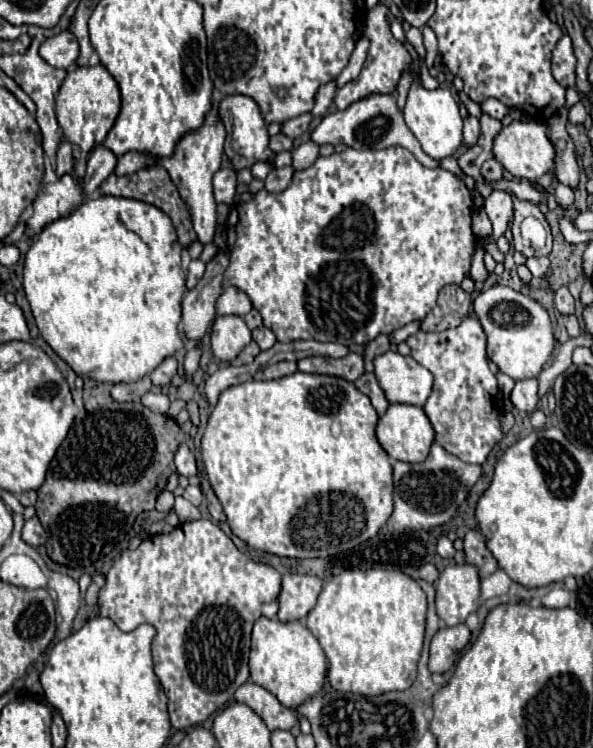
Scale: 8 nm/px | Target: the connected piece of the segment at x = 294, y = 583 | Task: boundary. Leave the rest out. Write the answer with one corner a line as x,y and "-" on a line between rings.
286,574
282,578
278,620
282,622
304,620
306,614
314,608
320,590
322,590
322,580
316,576

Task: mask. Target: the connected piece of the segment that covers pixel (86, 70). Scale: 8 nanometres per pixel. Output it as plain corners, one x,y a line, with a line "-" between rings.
76,66
74,70
68,70
60,92
56,94
56,106
54,106
58,124
62,128
64,138
70,144
80,146
84,154
92,152
98,144
104,142
108,130
114,126
118,112
120,112
120,88
112,74
102,66

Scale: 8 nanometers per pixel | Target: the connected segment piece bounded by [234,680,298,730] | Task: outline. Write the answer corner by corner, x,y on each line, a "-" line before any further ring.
250,680
236,690
234,698
242,704
248,704
270,730
290,730
298,722
292,708
282,706
274,694

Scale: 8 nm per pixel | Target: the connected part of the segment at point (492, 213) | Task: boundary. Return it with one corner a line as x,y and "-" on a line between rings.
494,190
486,200
484,200
484,210
492,222
492,234
494,238
500,238
510,220
512,220
512,214
514,214
514,208
512,208
512,196
508,192
502,192
502,190

